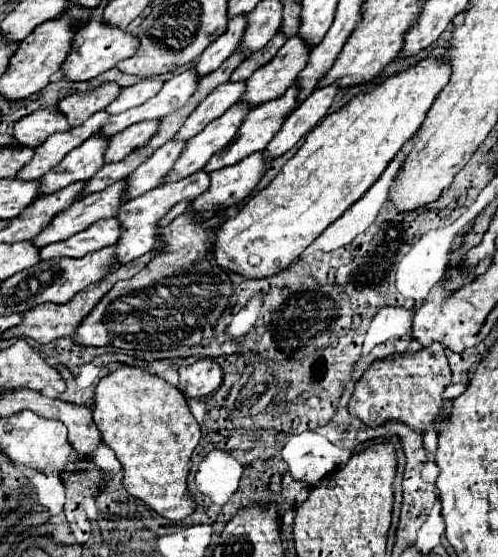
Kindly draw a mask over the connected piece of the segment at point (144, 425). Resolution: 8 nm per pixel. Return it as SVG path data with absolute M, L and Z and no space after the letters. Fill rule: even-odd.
M119 364L99 380L93 400L93 422L103 442L123 466L121 482L125 490L157 514L173 522L185 520L195 508L187 492L187 474L189 458L201 438L201 428L189 412L181 390L149 374L145 368Z

